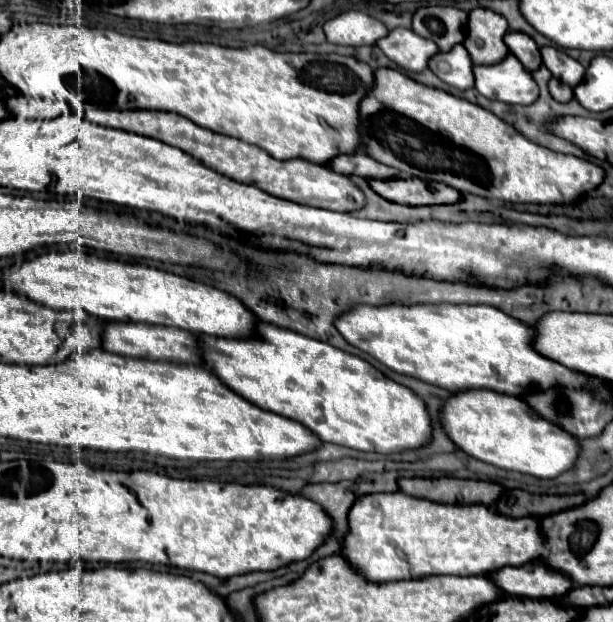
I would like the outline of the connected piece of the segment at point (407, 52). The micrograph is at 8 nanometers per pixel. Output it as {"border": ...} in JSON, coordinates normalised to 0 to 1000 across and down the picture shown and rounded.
{"border":[[[667,45],[638,48],[628,61],[622,61],[622,68],[615,68],[615,74],[628,84],[635,96],[641,96],[664,116],[690,116],[700,93],[716,84],[706,64],[687,61]]]}

